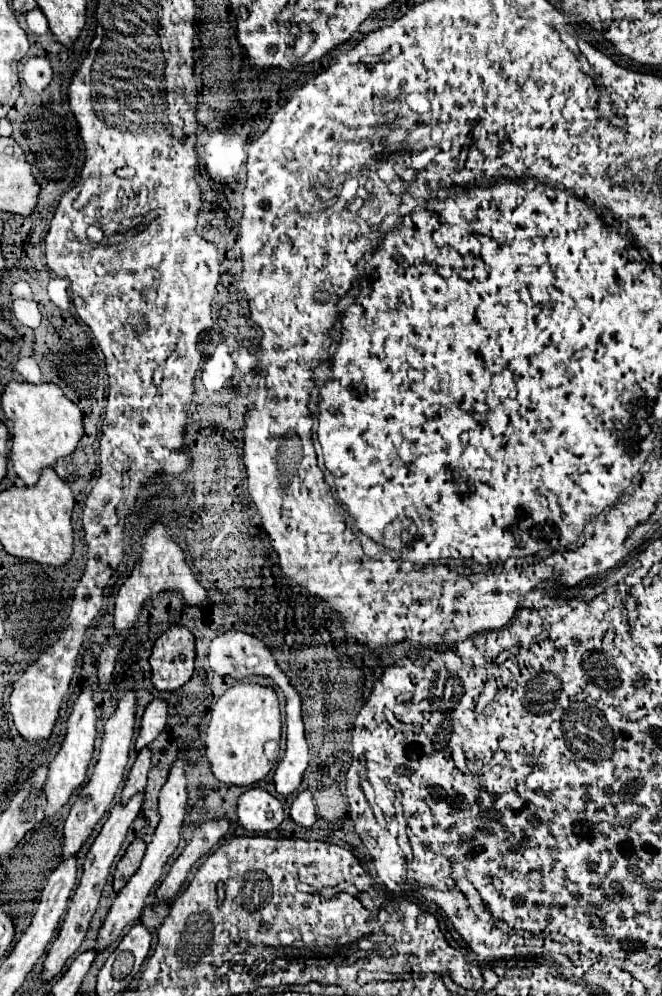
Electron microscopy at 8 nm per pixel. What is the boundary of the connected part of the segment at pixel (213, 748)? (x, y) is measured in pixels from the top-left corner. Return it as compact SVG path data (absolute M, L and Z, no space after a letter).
M236 682L234 686L230 686L212 708L212 718L204 738L206 758L212 764L214 776L224 784L238 786L252 786L264 780L280 762L280 728L280 702L272 686L260 686L254 682Z

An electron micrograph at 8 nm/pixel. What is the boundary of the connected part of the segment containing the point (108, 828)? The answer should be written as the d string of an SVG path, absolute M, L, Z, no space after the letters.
M140 792L140 794L136 794L134 798L130 798L126 804L114 804L112 810L110 810L110 814L108 814L108 820L104 822L100 834L96 836L94 844L90 846L90 850L88 850L88 854L86 854L84 874L82 874L82 878L80 878L80 886L76 888L76 892L74 892L74 896L72 896L72 902L70 902L70 908L68 908L66 918L64 918L64 924L62 924L62 928L60 928L60 934L58 934L58 938L54 940L50 952L48 952L46 960L44 960L44 972L42 972L42 978L44 978L44 980L50 980L52 976L60 974L60 970L62 970L64 964L66 964L66 960L80 948L80 944L82 944L82 940L84 940L84 936L86 936L88 924L90 924L90 920L92 920L92 914L94 914L94 910L96 910L96 906L98 906L98 900L100 900L100 896L102 896L102 888L104 888L104 884L106 884L110 866L112 866L112 862L114 862L114 858L116 858L116 854L118 854L118 850L120 850L124 838L126 838L126 832L128 832L130 824L132 824L132 822L136 820L136 816L140 814L142 798L144 798L144 794Z

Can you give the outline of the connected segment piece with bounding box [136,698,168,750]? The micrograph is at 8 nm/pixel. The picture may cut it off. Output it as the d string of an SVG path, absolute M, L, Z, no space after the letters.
M154 698L144 710L142 724L140 724L140 734L136 738L136 750L142 750L144 746L148 746L164 730L166 718L168 718L166 702L162 698Z

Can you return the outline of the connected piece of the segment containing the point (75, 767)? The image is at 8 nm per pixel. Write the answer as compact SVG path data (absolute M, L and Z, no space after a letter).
M84 684L80 696L76 698L72 712L68 716L68 724L66 724L66 736L64 742L58 750L58 754L54 756L54 760L48 764L50 766L50 774L46 780L46 798L48 798L48 806L46 806L46 816L54 816L56 812L62 810L62 806L70 800L70 796L74 794L76 788L82 786L84 778L86 778L86 768L92 760L92 752L94 752L94 740L96 740L96 704L94 704L94 690Z

